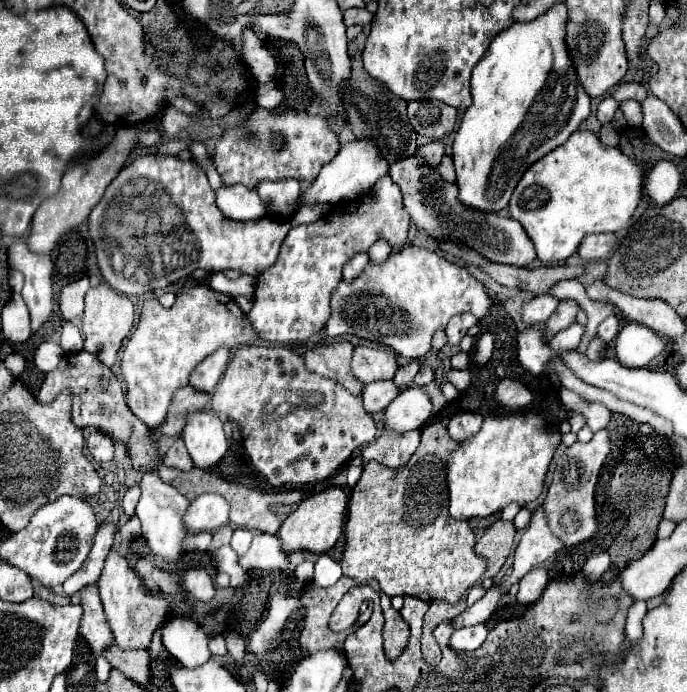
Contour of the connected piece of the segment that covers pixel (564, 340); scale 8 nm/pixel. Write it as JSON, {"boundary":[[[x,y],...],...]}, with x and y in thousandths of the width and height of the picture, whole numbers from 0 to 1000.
{"boundary":[[[836,467],[836,470],[830,470],[827,475],[809,481],[801,496],[803,496],[809,504],[838,504],[838,501],[844,499],[850,481],[853,481],[853,475],[850,475],[844,467]]]}

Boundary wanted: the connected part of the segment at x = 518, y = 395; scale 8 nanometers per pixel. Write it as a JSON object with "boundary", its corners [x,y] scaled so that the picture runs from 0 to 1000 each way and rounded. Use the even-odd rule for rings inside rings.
{"boundary":[[[731,548],[722,562],[722,579],[742,594],[766,591],[774,579],[774,565],[751,548]]]}

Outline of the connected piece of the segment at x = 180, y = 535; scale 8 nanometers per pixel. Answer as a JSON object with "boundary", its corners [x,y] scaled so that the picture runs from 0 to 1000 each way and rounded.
{"boundary":[[[227,678],[210,681],[207,695],[204,695],[204,707],[207,707],[207,718],[201,724],[198,744],[207,753],[207,776],[213,779],[218,796],[227,805],[236,805],[236,808],[250,814],[268,799],[265,796],[265,779],[271,776],[274,767],[265,756],[265,744],[268,744],[277,724],[271,718],[265,718],[262,712],[256,712],[256,707],[250,701],[239,698]]]}

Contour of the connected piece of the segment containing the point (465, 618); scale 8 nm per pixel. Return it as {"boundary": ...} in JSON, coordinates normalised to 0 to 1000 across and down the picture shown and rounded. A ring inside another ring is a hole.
{"boundary":[[[725,848],[710,851],[710,857],[699,868],[693,868],[687,877],[681,877],[678,883],[672,883],[667,892],[661,892],[655,897],[658,906],[670,909],[670,906],[684,906],[684,903],[696,903],[696,900],[710,897],[728,866],[731,866],[731,857]]]}

